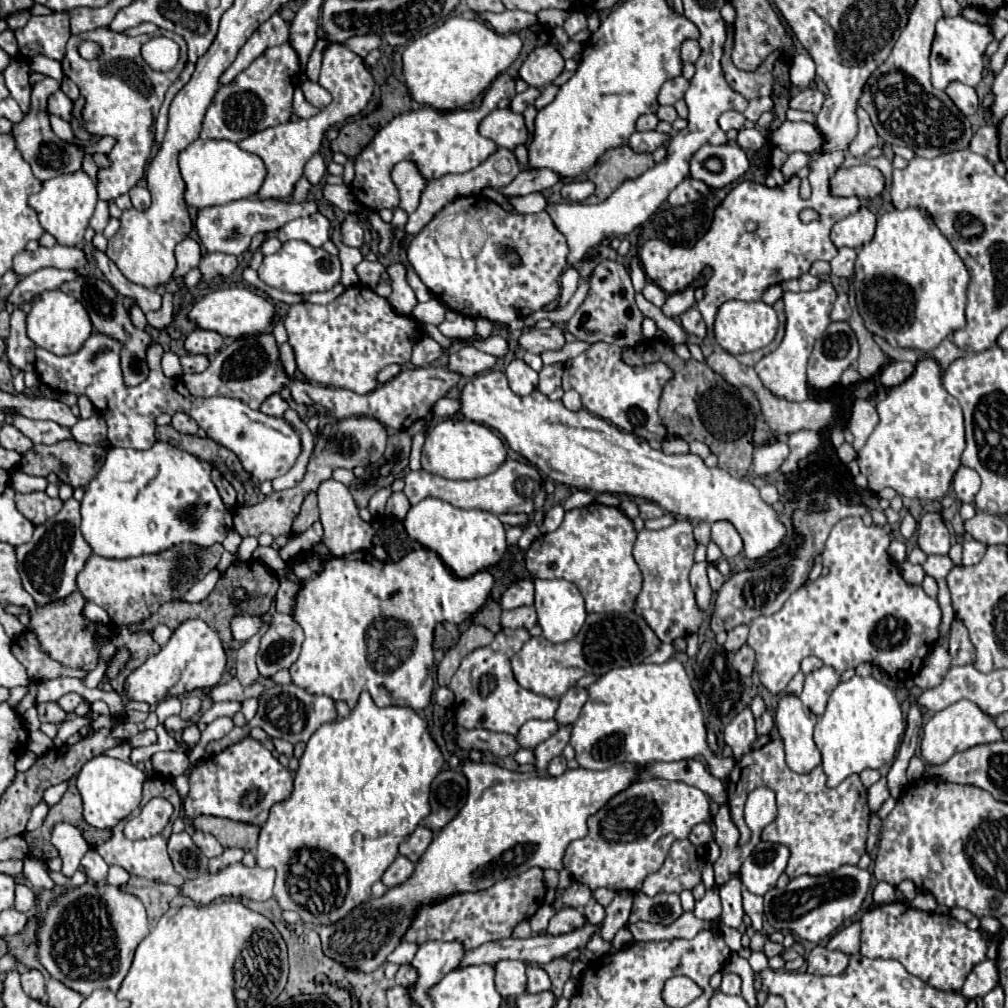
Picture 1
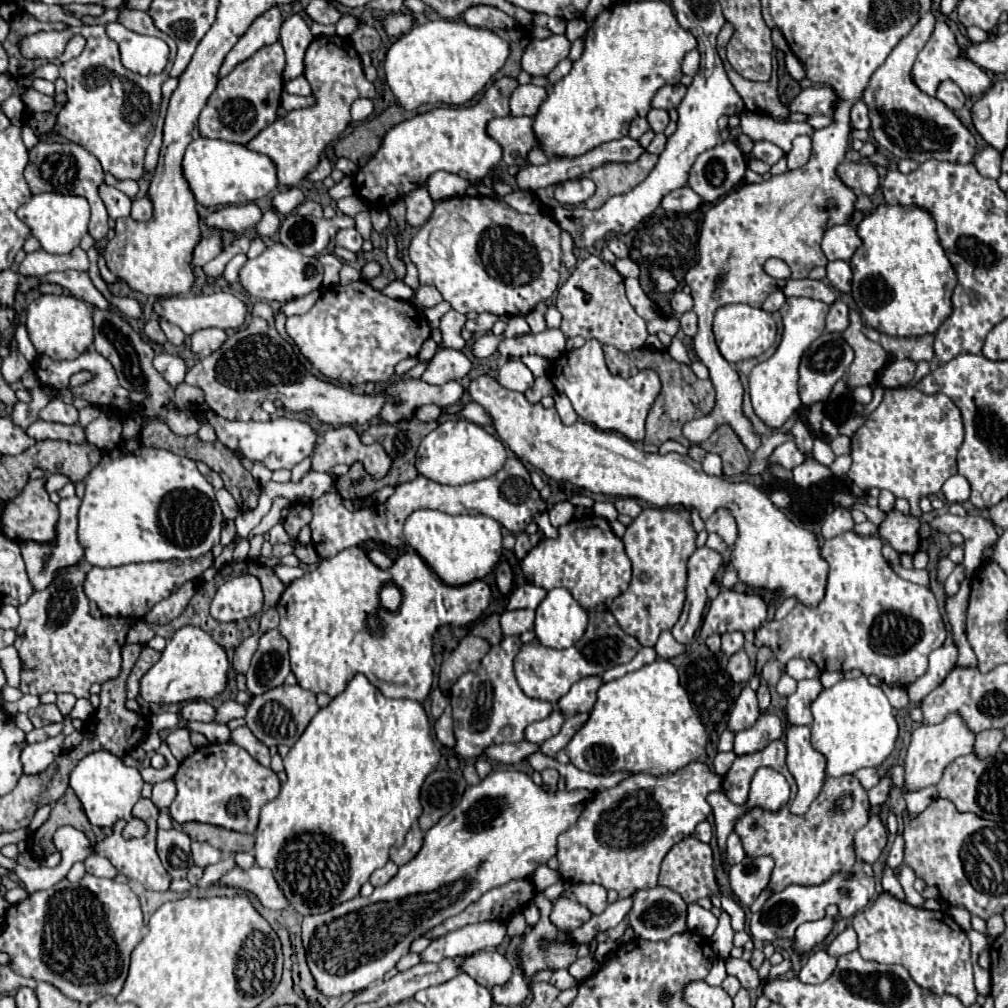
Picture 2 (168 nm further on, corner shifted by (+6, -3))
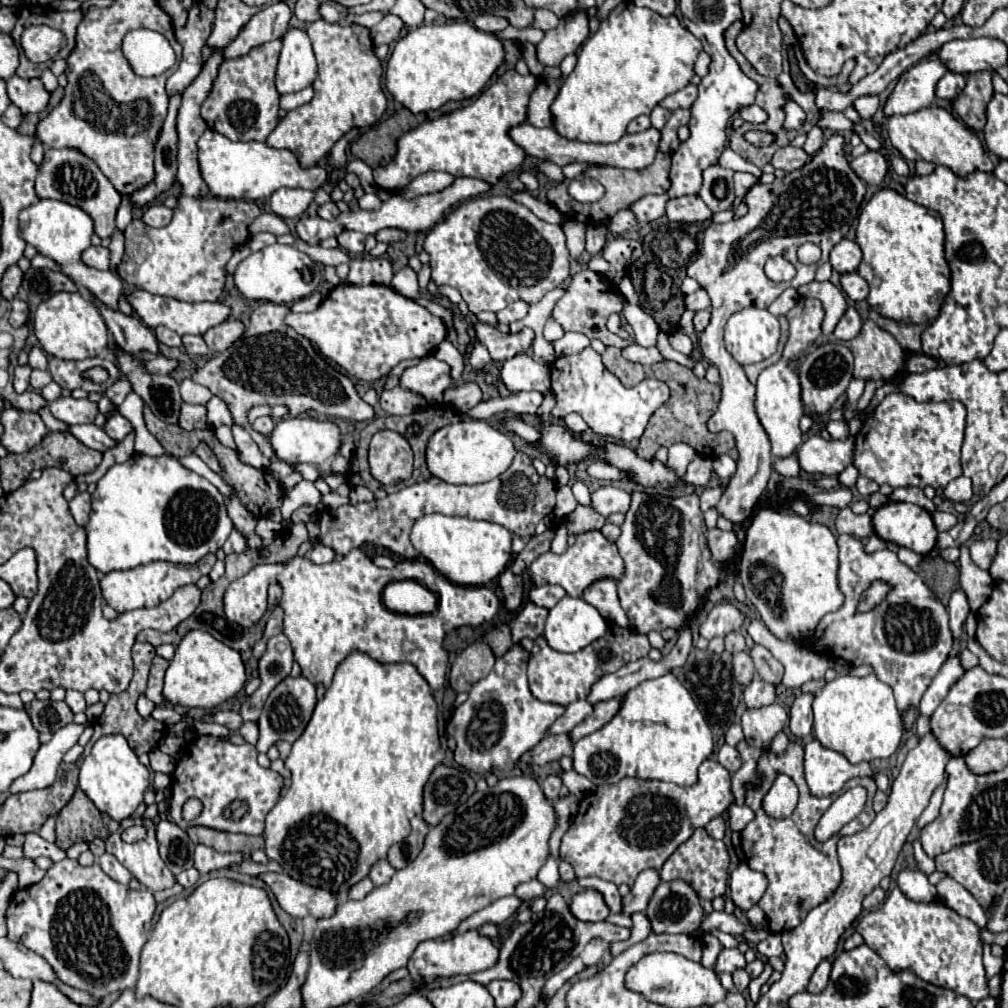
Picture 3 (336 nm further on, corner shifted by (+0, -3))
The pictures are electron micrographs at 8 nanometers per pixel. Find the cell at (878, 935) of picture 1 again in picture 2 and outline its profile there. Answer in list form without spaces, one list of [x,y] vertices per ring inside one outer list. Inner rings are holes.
[[[881,893],[877,901],[853,917],[853,929],[859,937],[859,953],[867,961],[903,965],[913,981],[937,995],[955,995],[965,1007],[975,1003],[971,943],[967,933],[943,911],[927,911]]]

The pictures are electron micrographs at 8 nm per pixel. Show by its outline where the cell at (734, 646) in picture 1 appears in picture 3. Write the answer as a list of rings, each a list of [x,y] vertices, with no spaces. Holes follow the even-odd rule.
[[[729,633],[725,637],[725,649],[729,653],[739,653],[745,649],[745,637],[741,633]]]

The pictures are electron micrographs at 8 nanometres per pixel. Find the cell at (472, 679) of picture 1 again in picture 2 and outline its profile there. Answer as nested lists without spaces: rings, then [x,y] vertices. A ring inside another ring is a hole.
[[[503,637],[503,641],[495,647],[491,647],[491,651],[483,657],[477,673],[465,673],[451,689],[451,707],[453,707],[453,731],[455,731],[455,747],[453,751],[463,757],[463,759],[477,759],[483,755],[483,751],[489,745],[501,745],[501,743],[519,743],[525,739],[525,727],[541,721],[545,717],[549,717],[549,713],[553,711],[553,705],[547,701],[539,701],[539,699],[531,699],[527,697],[513,673],[513,659],[521,649],[521,641],[519,637]]]

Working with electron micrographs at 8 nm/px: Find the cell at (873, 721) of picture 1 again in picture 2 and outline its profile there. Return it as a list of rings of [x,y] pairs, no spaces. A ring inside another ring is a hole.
[[[865,675],[841,679],[837,685],[823,689],[811,703],[813,725],[811,745],[827,759],[827,775],[841,777],[863,767],[881,765],[895,747],[899,727],[893,707],[881,687],[873,687]]]

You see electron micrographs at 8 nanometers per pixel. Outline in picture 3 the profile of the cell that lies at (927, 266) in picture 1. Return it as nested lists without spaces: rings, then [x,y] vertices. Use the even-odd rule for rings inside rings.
[[[881,189],[861,211],[855,241],[863,251],[857,273],[869,283],[871,309],[893,321],[935,321],[943,297],[951,291],[941,217],[891,189]]]

